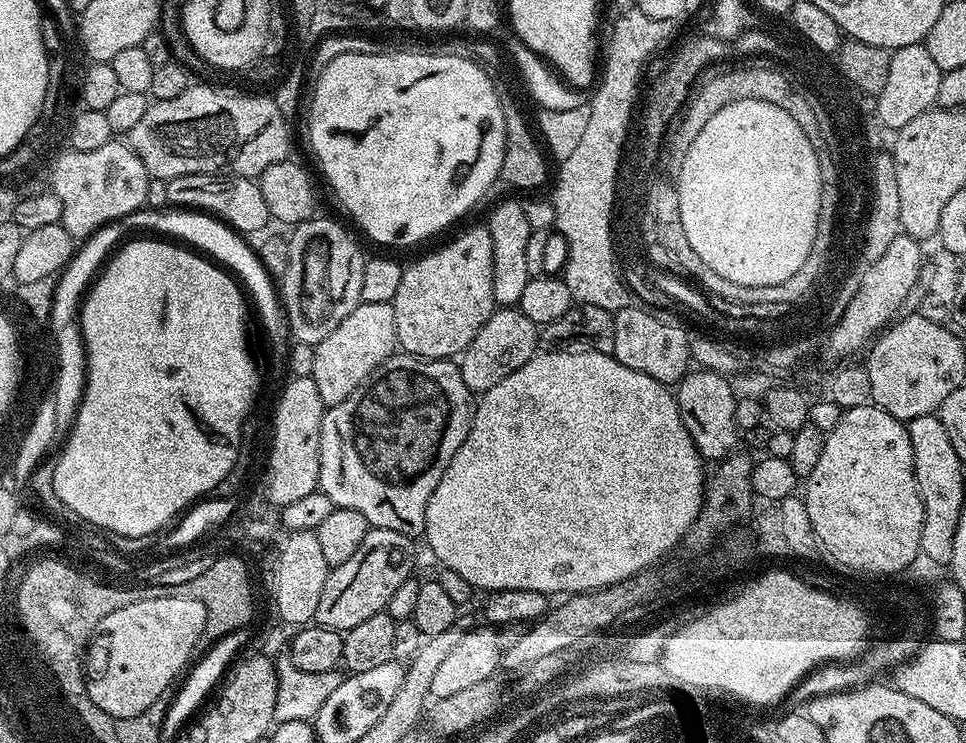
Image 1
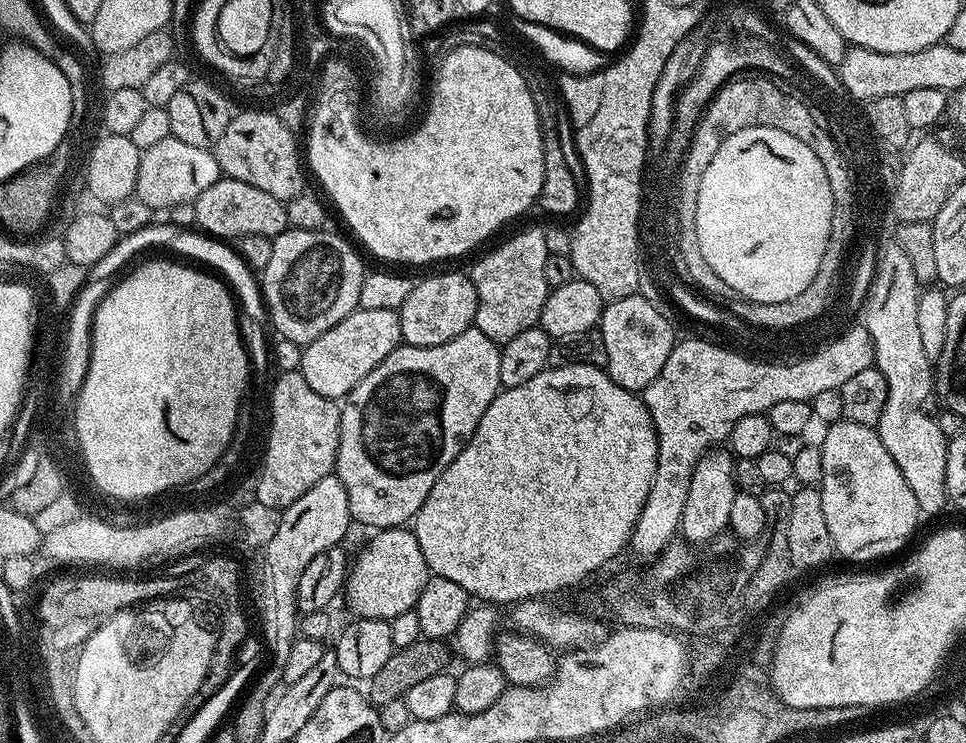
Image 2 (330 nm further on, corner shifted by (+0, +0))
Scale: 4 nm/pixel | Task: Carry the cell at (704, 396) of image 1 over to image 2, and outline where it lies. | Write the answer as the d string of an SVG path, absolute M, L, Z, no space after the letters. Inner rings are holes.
M713 450L704 453L692 471L690 490L686 490L686 506L682 506L679 535L693 546L704 546L717 539L729 527L730 506L734 503L734 494L738 490L736 483L738 477L731 451Z

